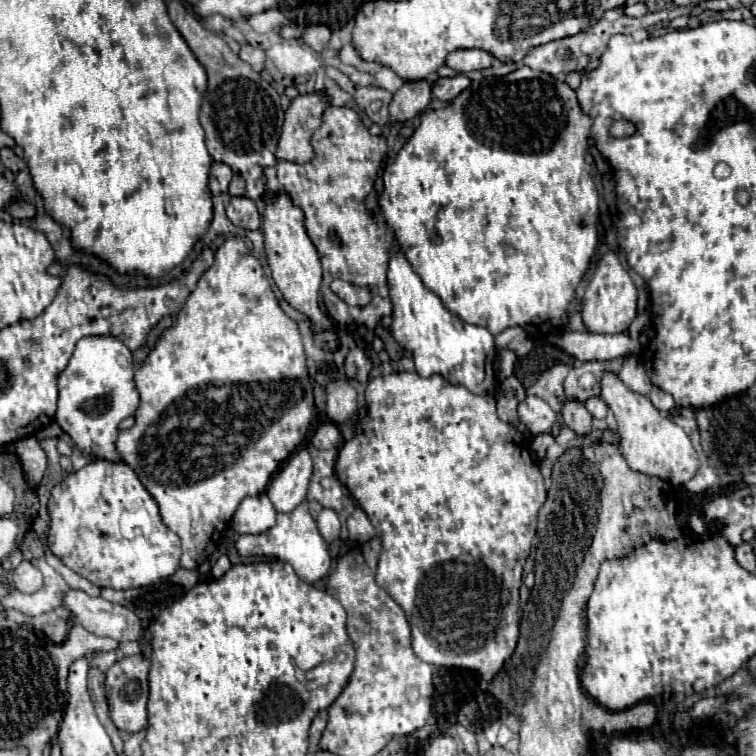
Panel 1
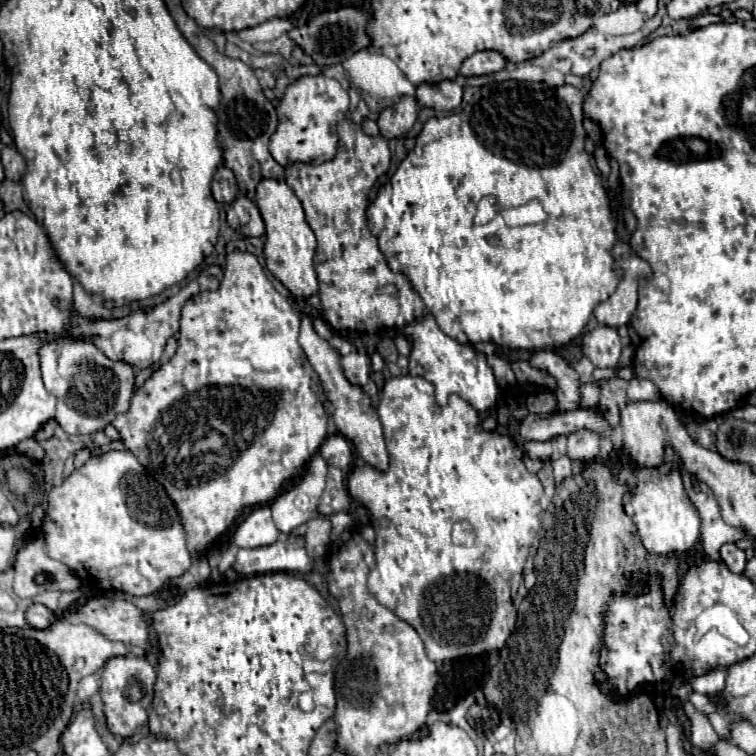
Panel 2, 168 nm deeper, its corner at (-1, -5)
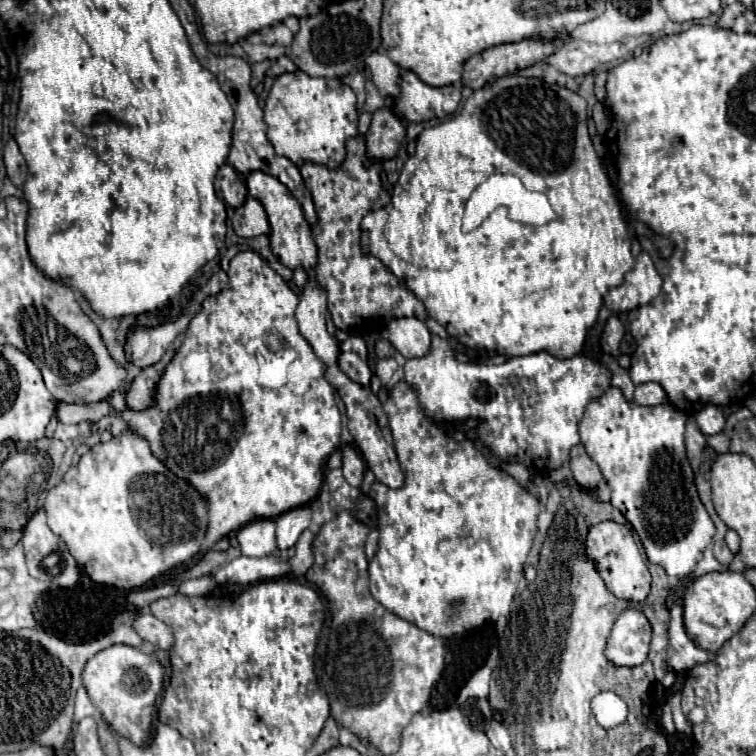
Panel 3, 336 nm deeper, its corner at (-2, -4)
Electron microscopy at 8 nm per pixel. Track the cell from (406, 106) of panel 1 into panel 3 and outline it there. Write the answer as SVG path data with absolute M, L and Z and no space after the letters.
M379 108L377 112L373 112L371 128L365 134L369 158L377 158L377 160L393 158L405 134L407 134L407 128L399 120L399 116L389 108Z

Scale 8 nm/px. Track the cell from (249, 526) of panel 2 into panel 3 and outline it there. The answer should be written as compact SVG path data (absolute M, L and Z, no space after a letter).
M257 518L239 528L239 548L245 556L265 556L277 552L273 518Z

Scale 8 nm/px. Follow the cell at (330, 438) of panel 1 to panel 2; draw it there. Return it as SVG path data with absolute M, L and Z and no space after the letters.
M330 435L320 447L320 455L328 461L328 465L336 465L346 473L352 469L352 463L354 463L352 447L344 437L338 439L336 435Z

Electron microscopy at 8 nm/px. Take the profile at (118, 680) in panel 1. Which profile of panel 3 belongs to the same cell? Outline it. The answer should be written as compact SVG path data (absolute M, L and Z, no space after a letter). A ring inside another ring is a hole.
M123 644L109 646L87 662L83 682L95 706L101 710L109 728L117 736L123 736L131 742L145 742L149 738L153 714L157 710L155 702L163 690L163 668L151 654ZM129 672L135 672L137 676L131 676Z

